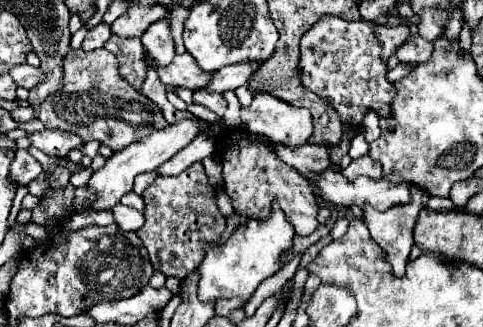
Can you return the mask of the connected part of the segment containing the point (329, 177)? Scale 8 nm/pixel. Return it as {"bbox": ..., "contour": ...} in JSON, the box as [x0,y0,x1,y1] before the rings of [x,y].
{"bbox":[316,166,414,212],"contour":[[[334,166],[324,170],[324,174],[316,176],[316,188],[320,190],[320,198],[324,198],[326,202],[342,206],[358,204],[360,208],[370,204],[380,212],[396,204],[408,204],[412,186],[414,186],[412,182],[394,184],[386,178],[374,180],[366,176],[348,180]]]}

